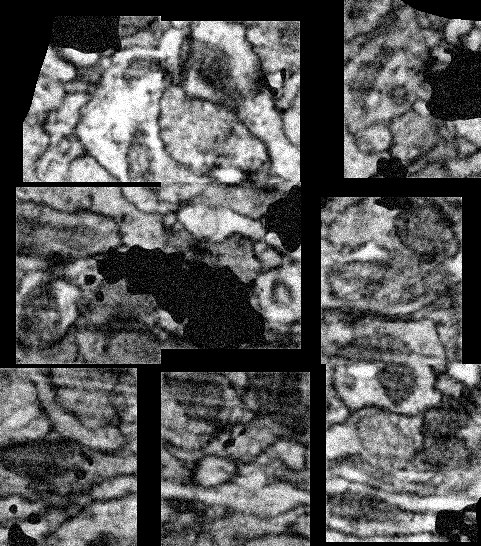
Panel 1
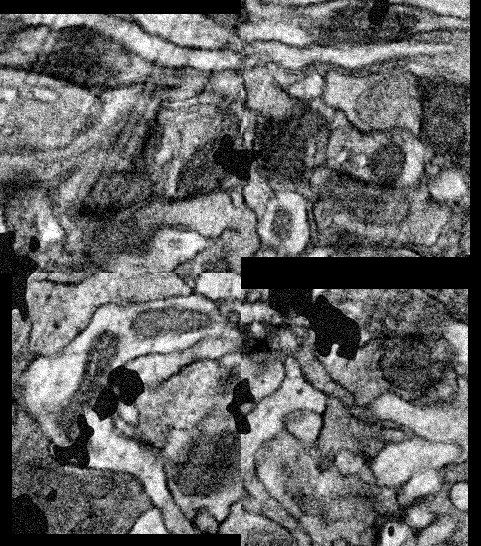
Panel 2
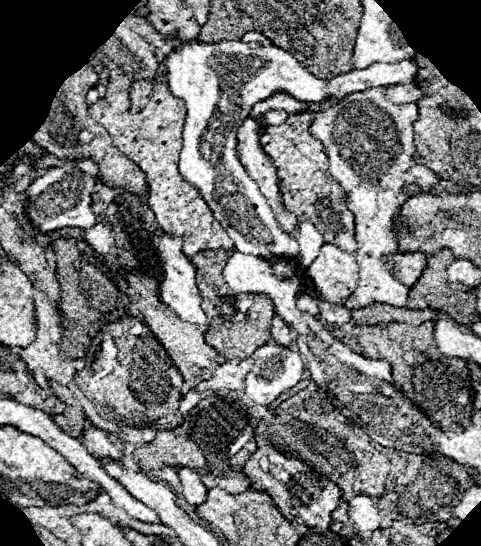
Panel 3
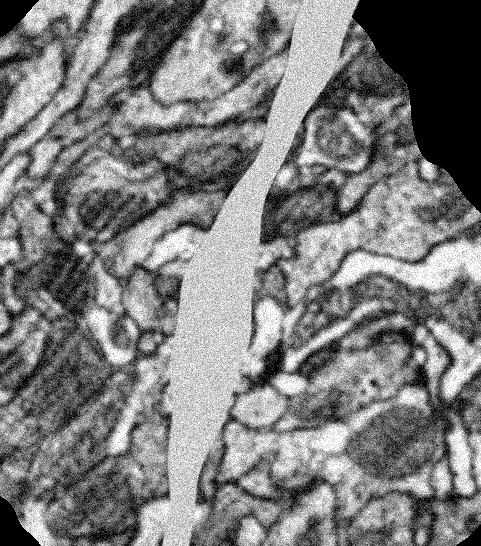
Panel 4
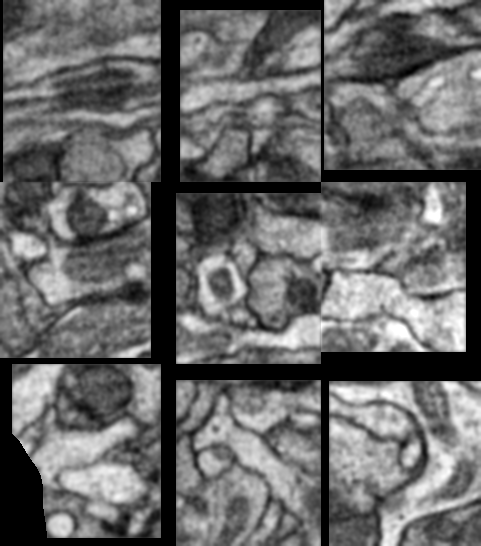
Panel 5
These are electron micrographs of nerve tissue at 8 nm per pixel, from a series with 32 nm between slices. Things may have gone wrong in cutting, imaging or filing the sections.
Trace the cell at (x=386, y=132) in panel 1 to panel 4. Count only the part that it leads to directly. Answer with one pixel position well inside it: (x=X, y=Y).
(x=256, y=482)

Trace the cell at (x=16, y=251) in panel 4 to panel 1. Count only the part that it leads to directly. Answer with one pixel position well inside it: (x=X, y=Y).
(x=291, y=453)

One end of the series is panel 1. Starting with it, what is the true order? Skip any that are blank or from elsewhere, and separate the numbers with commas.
1, 5, 2, 3, 4

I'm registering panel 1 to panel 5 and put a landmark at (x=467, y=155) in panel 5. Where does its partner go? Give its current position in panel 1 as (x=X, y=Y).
(x=39, y=346)

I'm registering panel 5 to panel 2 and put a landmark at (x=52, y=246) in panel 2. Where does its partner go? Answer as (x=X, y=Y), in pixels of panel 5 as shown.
(x=430, y=231)

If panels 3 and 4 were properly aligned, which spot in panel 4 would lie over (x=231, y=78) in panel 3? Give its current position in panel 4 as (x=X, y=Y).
(x=452, y=308)

